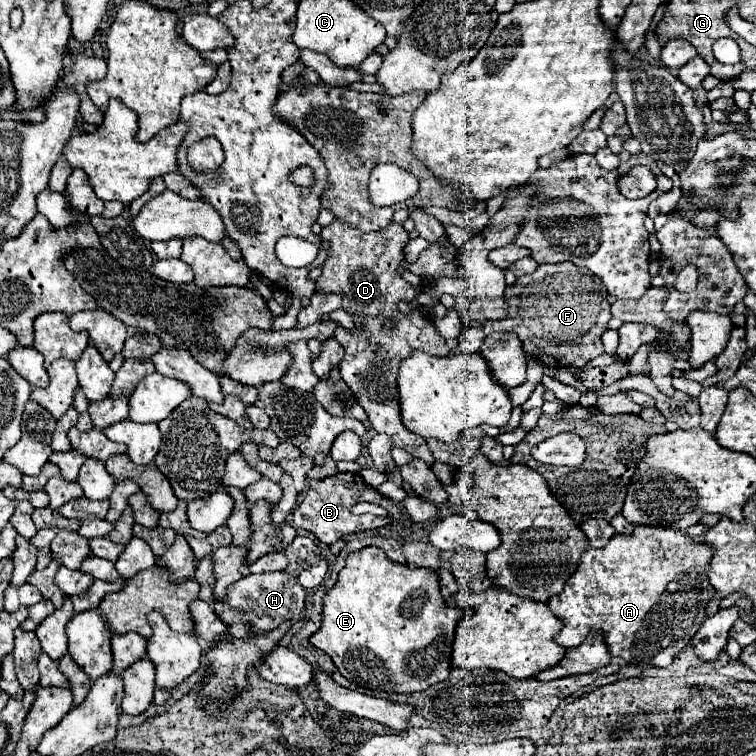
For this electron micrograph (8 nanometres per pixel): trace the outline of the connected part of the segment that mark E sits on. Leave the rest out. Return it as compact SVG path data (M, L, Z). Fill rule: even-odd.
M365 547L357 553L351 553L347 555L347 563L343 567L343 571L339 573L339 579L337 579L337 585L333 585L325 599L323 599L323 621L321 621L321 627L315 635L311 635L311 643L325 651L333 663L337 665L337 669L341 671L343 677L347 677L349 681L365 687L365 689L373 689L373 691L387 691L387 693L415 693L415 691L425 691L427 687L433 685L433 677L441 677L441 681L445 681L449 677L449 671L451 671L451 653L453 653L453 641L455 641L455 629L459 625L459 621L463 619L463 609L453 609L445 603L443 595L441 595L441 589L439 589L439 575L433 571L433 569L425 569L425 567L409 567L409 565L399 565L395 561L391 561L387 557L387 553L381 549L381 547Z

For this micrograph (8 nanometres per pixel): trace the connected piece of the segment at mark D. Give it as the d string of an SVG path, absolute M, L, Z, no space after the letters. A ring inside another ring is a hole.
M335 219L329 227L321 231L321 239L329 245L329 257L321 267L321 277L315 281L315 291L325 295L341 295L341 307L351 313L355 323L353 329L345 329L343 325L337 325L335 329L335 339L345 349L345 357L339 363L341 379L353 391L357 403L365 409L367 421L375 431L387 433L395 447L401 447L413 457L419 457L425 463L433 465L435 459L425 439L405 429L405 425L401 423L397 373L401 359L415 349L425 349L433 357L445 357L449 355L449 349L445 345L445 339L439 335L435 323L419 309L411 309L411 313L407 315L399 311L401 301L409 303L419 295L419 287L413 287L399 273L399 263L405 259L403 247L407 245L409 235L397 223L389 223L389 227L375 233L361 233L347 223ZM387 323L393 323L393 327L387 327Z

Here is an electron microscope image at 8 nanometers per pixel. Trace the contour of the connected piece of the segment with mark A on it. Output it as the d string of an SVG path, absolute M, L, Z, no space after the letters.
M635 525L631 535L615 533L607 547L587 549L581 555L581 563L575 573L565 581L559 595L547 601L551 611L563 619L565 627L555 637L555 641L567 649L577 647L585 641L591 631L603 631L605 641L613 657L621 657L627 663L639 667L667 667L671 659L693 639L693 635L703 625L705 607L713 595L713 587L707 579L709 559L713 557L713 547L707 543L695 543L689 535L655 525Z

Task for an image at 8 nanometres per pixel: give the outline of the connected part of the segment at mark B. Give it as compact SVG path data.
M337 473L337 475L327 477L327 479L311 479L311 481L309 481L309 491L307 491L303 503L299 503L297 509L293 511L291 521L293 521L293 525L295 525L297 529L305 529L305 531L313 533L313 535L315 535L321 543L325 543L325 545L333 545L337 539L341 539L341 537L347 535L347 533L359 533L359 531L365 531L365 529L377 529L377 527L383 527L383 525L391 523L391 517L373 517L373 519L367 519L367 517L353 515L353 513L351 513L351 507L353 507L355 503L361 503L361 501L369 501L369 503L381 505L381 507L385 507L385 509L389 511L389 515L391 515L395 521L401 519L401 509L399 509L393 501L385 499L377 489L373 489L371 485L367 485L361 475L355 475L355 473Z

